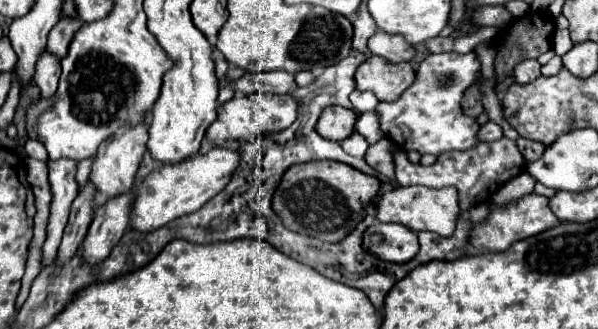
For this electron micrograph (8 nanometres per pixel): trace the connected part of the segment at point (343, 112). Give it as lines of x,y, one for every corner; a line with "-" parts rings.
332,105
320,113
316,131
330,141
342,141
354,131
354,123
356,123
356,115
350,109

